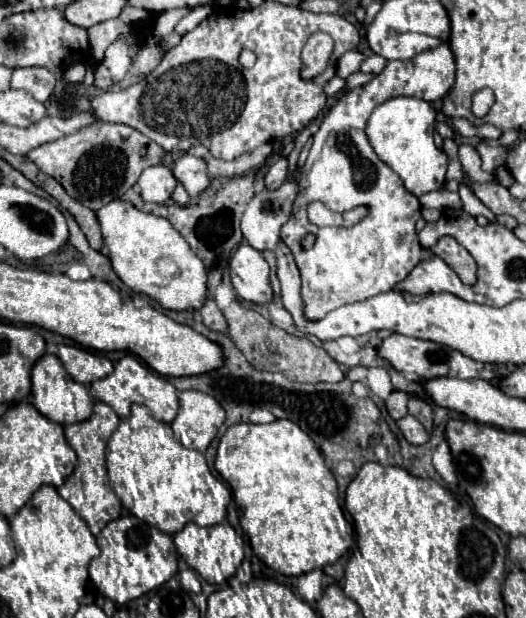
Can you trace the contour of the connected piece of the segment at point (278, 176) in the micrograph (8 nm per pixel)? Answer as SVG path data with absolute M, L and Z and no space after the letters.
M282 156L282 158L278 158L272 166L270 166L270 170L268 170L268 174L266 174L266 178L264 178L264 182L266 182L266 188L278 188L284 180L286 180L286 174L288 174L288 160Z

